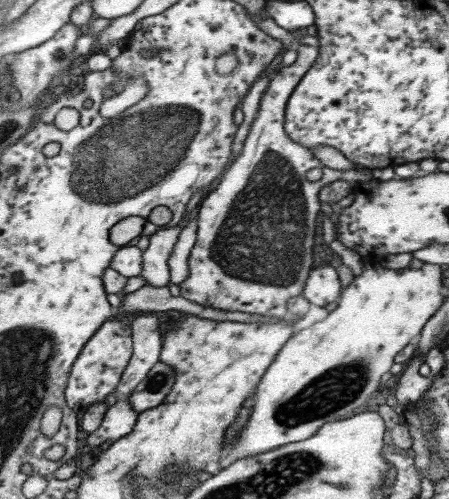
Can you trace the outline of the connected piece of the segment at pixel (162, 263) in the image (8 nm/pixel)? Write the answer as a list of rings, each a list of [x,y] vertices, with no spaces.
[[[198,191],[192,201],[188,203],[188,211],[184,215],[184,219],[178,223],[176,227],[162,227],[160,231],[151,235],[149,246],[144,250],[144,267],[142,277],[145,285],[154,285],[154,287],[170,286],[170,267],[168,261],[172,257],[172,251],[178,243],[178,237],[182,233],[182,229],[188,225],[189,212],[198,206],[205,196],[202,191]]]

